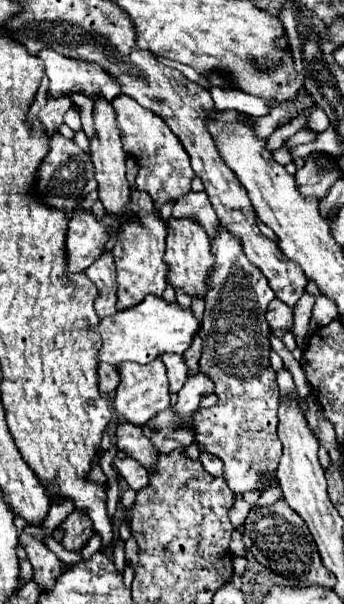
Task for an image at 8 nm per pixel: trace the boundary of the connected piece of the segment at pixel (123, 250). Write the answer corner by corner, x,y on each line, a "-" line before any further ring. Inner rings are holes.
157,209
153,211
139,211
135,213
135,223
123,223
117,235
117,243
113,247
113,259
117,269
117,309
129,309
139,305
149,293
163,295
165,281
167,281
167,265
163,263
165,251
165,223

